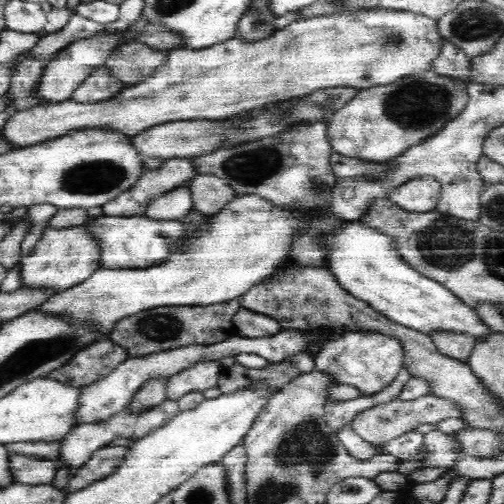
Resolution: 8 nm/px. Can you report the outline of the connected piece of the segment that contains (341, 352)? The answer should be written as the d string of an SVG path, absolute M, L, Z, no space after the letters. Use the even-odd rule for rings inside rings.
M378 332L346 333L332 337L315 356L316 370L332 378L334 382L354 386L362 396L372 396L392 384L404 364L404 349L394 337Z

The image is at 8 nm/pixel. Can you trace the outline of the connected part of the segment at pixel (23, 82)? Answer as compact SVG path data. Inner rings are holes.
M28 51L17 55L17 61L13 66L12 76L8 89L8 96L12 100L13 112L24 109L36 108L38 105L46 105L39 95L34 94L42 80L46 62L42 59L34 59L28 55Z

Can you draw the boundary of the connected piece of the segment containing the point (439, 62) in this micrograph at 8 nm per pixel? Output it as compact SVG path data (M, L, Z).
M444 39L443 49L432 62L432 70L439 75L449 76L468 84L470 63L471 56L457 48L452 42Z

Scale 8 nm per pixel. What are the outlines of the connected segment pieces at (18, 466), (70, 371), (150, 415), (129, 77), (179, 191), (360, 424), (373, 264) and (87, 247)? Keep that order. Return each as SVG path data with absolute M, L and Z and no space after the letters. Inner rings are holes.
M11 454L10 467L14 472L14 482L22 484L51 484L58 467L56 462L42 458L41 456L32 456L31 454Z
M109 338L94 341L76 353L66 365L53 370L48 379L73 388L84 387L109 376L121 362L128 359L127 350Z
M167 398L158 406L155 406L155 408L145 410L144 412L132 413L126 407L102 422L79 424L61 442L59 460L62 464L68 466L69 473L72 476L76 474L76 470L80 466L84 466L84 463L88 462L88 459L96 450L106 447L112 440L128 438L132 441L137 441L139 438L144 438L144 436L150 434L154 429L159 429L161 426L166 425L180 411L178 403Z
M126 42L107 58L105 67L124 86L130 86L150 77L164 63L167 63L167 57L159 51L140 42Z
M188 183L178 186L153 200L144 208L143 215L156 219L184 218L193 208L191 189Z
M430 395L414 398L414 400L390 400L375 402L370 408L360 410L353 418L355 430L360 436L370 444L384 444L390 442L405 432L419 427L421 424L434 424L442 422L446 418L462 419L460 408L452 404L452 401L444 400L442 397Z
M348 221L339 232L332 233L332 238L327 242L331 244L328 249L328 260L331 260L330 272L336 276L336 281L340 283L346 291L354 295L359 300L368 302L372 309L378 313L384 314L384 317L406 326L408 329L414 329L421 333L430 334L432 332L454 332L468 333L468 336L480 338L491 336L492 330L488 324L484 323L477 311L472 311L468 304L462 303L448 288L442 284L424 277L422 274L414 271L406 262L402 261L401 255L397 253L393 239L388 235L358 221Z
M85 224L55 229L46 228L34 251L23 258L20 274L21 288L36 289L44 287L46 291L62 293L90 278L100 268L100 244L89 234Z

